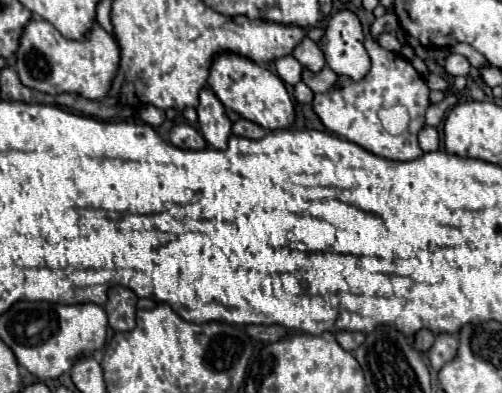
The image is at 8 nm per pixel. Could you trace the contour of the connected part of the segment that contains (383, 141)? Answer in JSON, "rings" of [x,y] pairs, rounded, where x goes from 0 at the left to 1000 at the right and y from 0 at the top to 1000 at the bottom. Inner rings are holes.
{"rings":[[[733,97],[729,102],[729,127],[741,148],[741,173],[737,188],[717,204],[701,209],[697,198],[677,193],[677,219],[653,239],[629,239],[625,244],[625,285],[641,300],[645,321],[673,341],[685,346],[721,377],[733,377],[733,387],[749,387],[749,397],[765,397],[773,407],[829,407],[829,397],[841,397],[841,377],[833,372],[833,336],[845,321],[845,290],[849,275],[857,270],[853,254],[853,219],[841,204],[841,193],[825,178],[825,168],[805,153],[797,137],[765,127],[749,102]],[[801,265],[813,290],[817,290],[817,316],[797,346],[781,346],[777,336],[765,331],[761,310],[753,305],[753,285],[777,270]]]}

